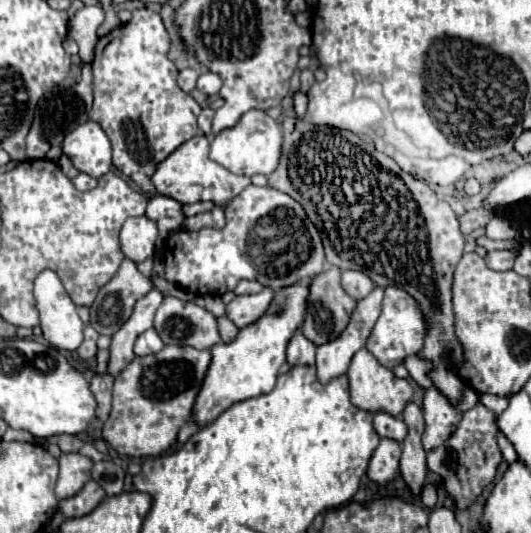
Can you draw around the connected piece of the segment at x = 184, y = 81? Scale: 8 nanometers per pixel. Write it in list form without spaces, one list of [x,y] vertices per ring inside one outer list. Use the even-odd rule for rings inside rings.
[[[192,68],[180,70],[180,72],[178,72],[178,86],[180,86],[184,92],[192,92],[192,90],[196,88],[198,76],[200,76],[198,70],[192,70]]]

